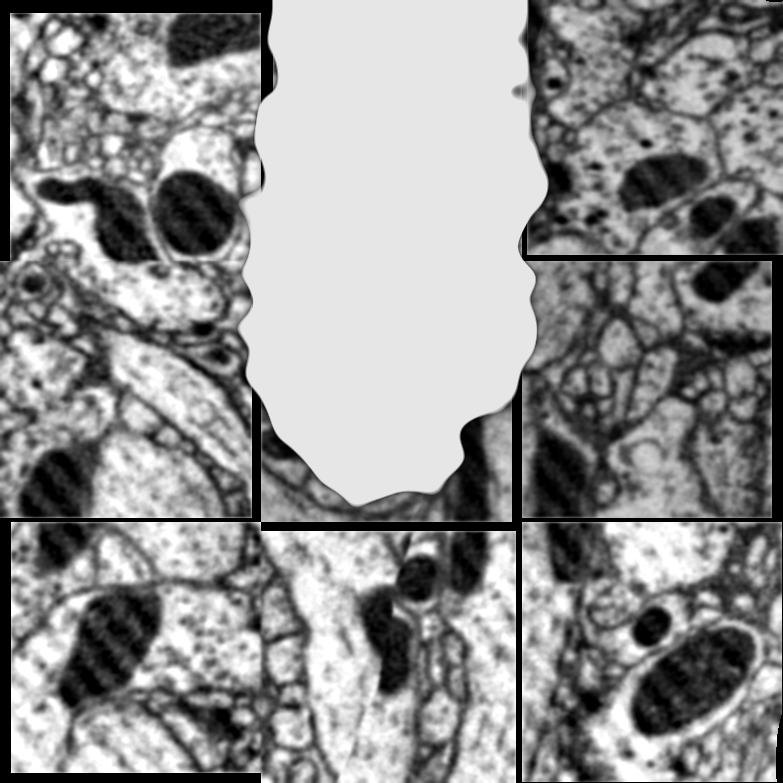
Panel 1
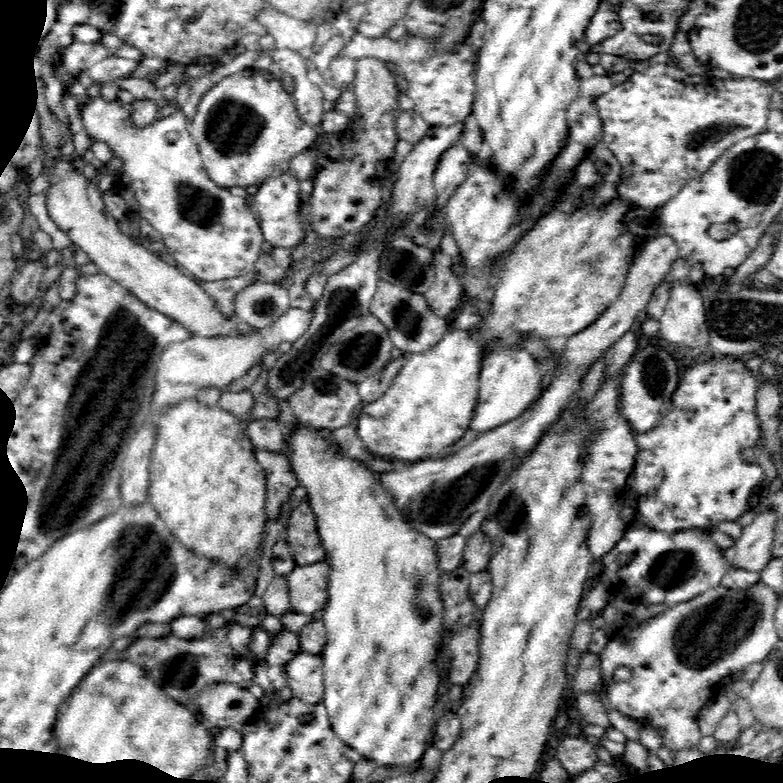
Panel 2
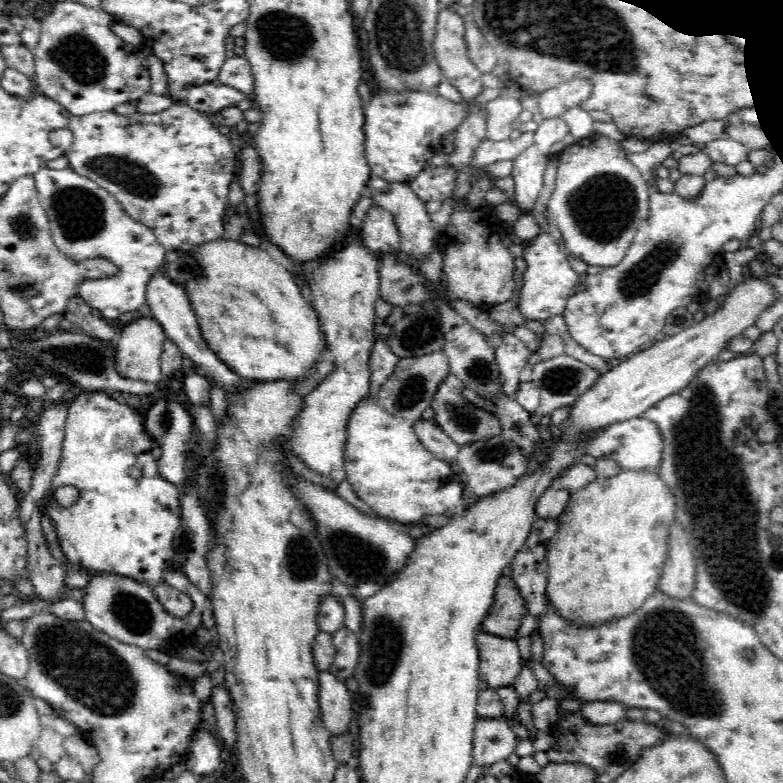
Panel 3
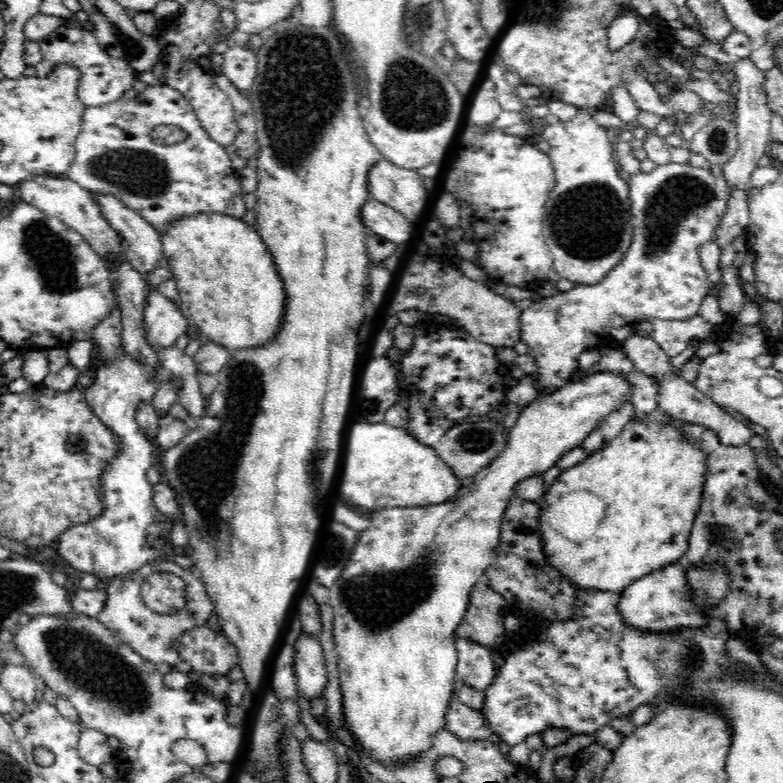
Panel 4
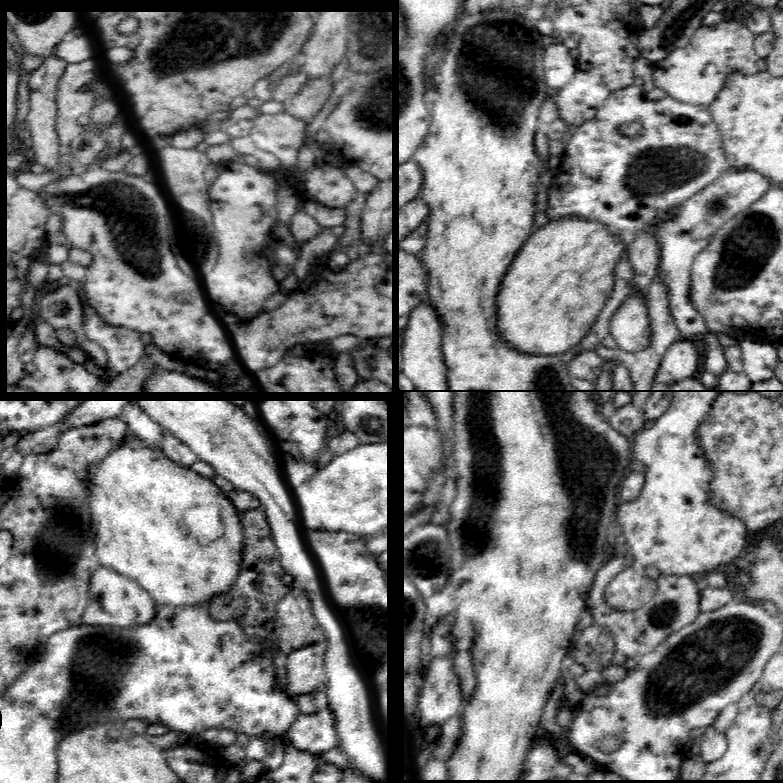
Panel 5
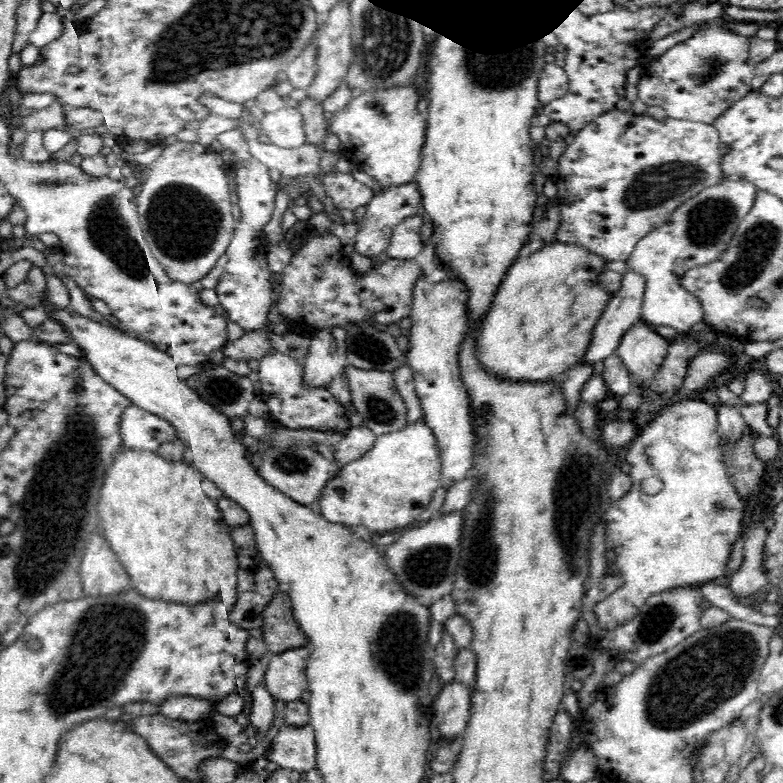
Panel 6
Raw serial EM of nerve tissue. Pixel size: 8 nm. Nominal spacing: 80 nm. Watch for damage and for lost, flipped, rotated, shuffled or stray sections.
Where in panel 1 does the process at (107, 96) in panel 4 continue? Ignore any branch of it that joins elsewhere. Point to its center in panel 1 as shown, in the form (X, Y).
(693, 80)

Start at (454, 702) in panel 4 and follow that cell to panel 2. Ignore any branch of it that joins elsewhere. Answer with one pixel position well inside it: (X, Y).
(304, 673)

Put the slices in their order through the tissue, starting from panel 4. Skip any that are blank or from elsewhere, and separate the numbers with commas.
4, 5, 1, 6, 3, 2

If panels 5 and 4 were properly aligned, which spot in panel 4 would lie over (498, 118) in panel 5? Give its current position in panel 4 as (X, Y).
(298, 123)

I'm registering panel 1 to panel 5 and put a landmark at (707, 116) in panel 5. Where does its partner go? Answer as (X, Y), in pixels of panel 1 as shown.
(705, 125)

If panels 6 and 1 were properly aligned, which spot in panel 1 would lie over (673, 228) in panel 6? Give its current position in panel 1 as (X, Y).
(671, 225)

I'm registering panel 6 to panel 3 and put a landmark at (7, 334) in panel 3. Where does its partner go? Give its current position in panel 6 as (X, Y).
(778, 345)

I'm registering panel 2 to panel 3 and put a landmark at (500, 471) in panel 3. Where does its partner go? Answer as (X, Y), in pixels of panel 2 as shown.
(318, 402)

